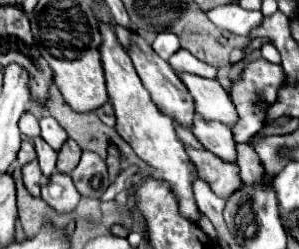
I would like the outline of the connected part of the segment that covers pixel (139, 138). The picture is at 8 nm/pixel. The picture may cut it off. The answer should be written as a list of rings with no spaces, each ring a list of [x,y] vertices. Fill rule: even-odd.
[[[99,22],[99,32],[101,32],[99,54],[101,54],[101,64],[105,70],[109,100],[113,104],[115,116],[117,116],[117,126],[115,126],[117,132],[125,138],[125,142],[131,144],[131,148],[135,150],[135,154],[139,158],[143,158],[149,166],[153,166],[155,170],[161,172],[159,174],[161,180],[169,182],[171,190],[179,196],[179,206],[181,206],[179,210],[183,212],[183,216],[189,216],[189,220],[197,222],[199,210],[193,200],[193,186],[191,186],[193,168],[191,168],[189,158],[185,154],[183,142],[179,142],[173,120],[169,116],[163,116],[159,112],[159,108],[155,108],[155,104],[151,104],[151,96],[147,96],[147,90],[143,88],[143,84],[133,68],[133,62],[127,56],[127,50],[117,40],[115,24]]]

